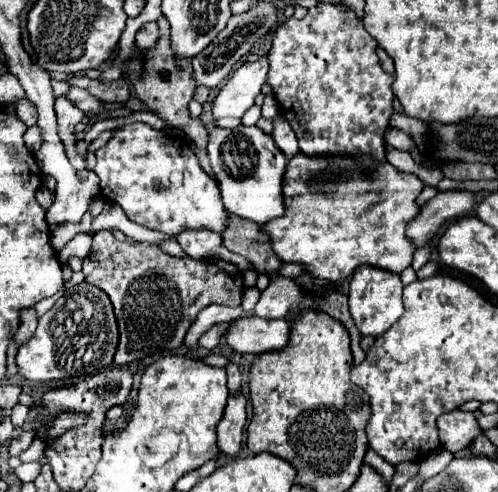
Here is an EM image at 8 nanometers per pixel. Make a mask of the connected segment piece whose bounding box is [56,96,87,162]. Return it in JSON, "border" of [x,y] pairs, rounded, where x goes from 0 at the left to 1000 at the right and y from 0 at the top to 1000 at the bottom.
{"border":[[[133,195],[112,199],[112,240],[116,240],[116,260],[120,260],[120,285],[133,293],[133,313],[149,329],[153,325],[153,305],[149,305],[149,256],[165,244],[173,244],[173,228],[165,228],[145,203]]]}

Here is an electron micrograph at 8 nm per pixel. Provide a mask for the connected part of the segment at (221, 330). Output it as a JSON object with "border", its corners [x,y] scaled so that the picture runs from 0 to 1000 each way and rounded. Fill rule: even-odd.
{"border":[[[440,657],[426,663],[426,667],[402,687],[402,703],[414,707],[414,711],[430,711],[430,707],[438,703],[438,695],[442,695],[446,683],[454,677],[458,665],[458,657]]]}

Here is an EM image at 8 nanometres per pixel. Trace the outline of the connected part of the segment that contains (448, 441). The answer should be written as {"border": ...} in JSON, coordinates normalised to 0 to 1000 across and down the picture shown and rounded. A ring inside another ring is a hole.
{"border":[[[908,833],[880,850],[880,874],[884,874],[884,898],[896,915],[924,919],[928,911],[940,911],[940,902],[968,882],[968,870],[960,866],[960,854],[948,837],[932,833]]]}

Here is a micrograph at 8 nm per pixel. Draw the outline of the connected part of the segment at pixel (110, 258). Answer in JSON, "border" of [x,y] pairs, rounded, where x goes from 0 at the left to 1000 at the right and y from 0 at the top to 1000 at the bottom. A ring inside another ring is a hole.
{"border":[[[201,467],[189,476],[185,512],[193,545],[181,561],[173,561],[177,577],[197,581],[209,589],[229,622],[237,667],[241,667],[241,695],[237,715],[229,724],[229,744],[249,744],[269,732],[285,732],[293,724],[321,720],[329,711],[349,711],[365,699],[373,671],[394,650],[406,626],[422,618],[450,618],[450,622],[482,622],[486,610],[486,553],[450,528],[390,528],[390,524],[353,524],[329,516],[321,504],[297,492],[237,492],[221,467]]]}

